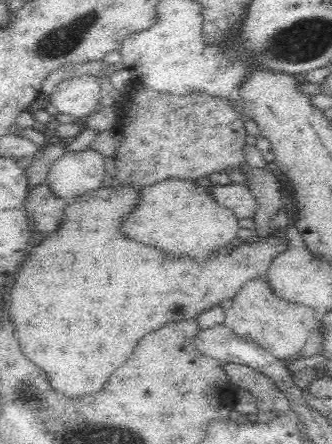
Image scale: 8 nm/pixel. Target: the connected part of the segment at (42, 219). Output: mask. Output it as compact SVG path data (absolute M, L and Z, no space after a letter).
M47 184L28 191L25 209L31 217L32 230L48 237L59 228L68 207L68 201L59 198Z

